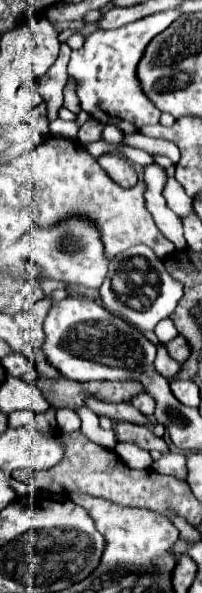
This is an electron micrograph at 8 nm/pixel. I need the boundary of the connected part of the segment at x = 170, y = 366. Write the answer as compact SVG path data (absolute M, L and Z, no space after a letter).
M158 345L158 355L156 355L154 369L156 369L160 375L164 375L166 379L170 379L172 375L176 375L176 373L178 373L180 365L178 365L174 359L170 359L168 351L164 349L164 345Z

